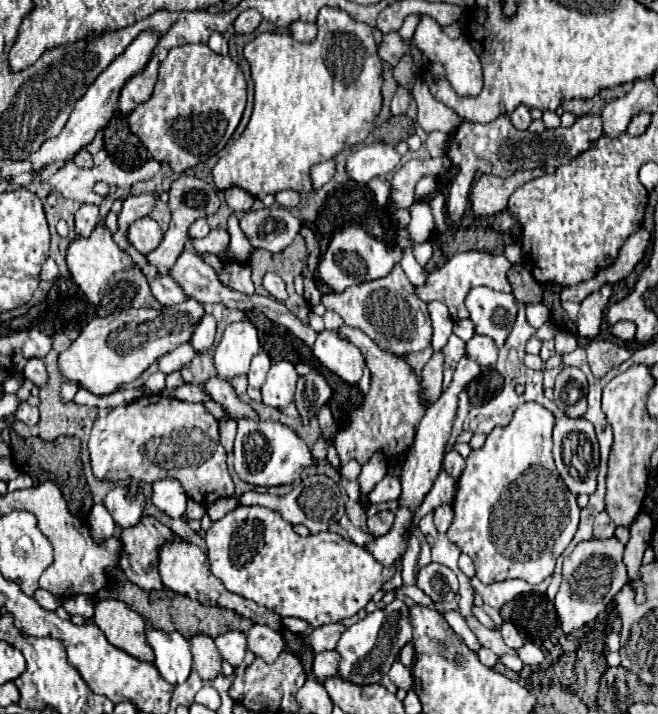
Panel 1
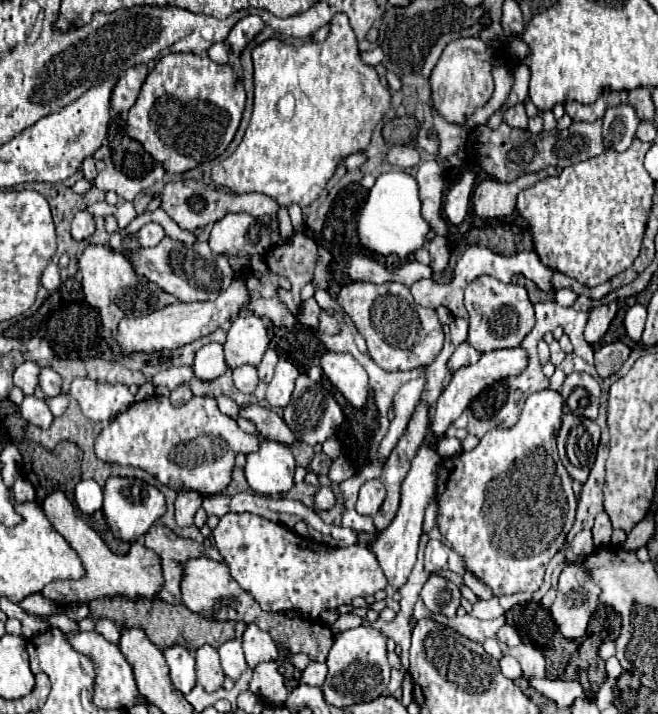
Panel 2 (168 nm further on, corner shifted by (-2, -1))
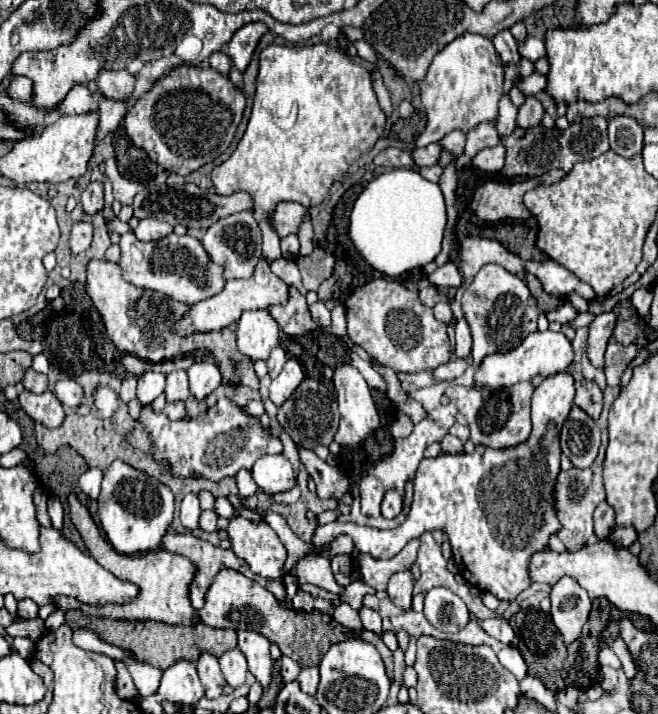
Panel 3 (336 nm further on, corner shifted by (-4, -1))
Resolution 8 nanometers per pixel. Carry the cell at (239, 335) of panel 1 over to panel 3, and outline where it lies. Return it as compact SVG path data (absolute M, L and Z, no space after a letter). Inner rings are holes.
M245 311L237 323L237 347L243 355L247 355L249 359L257 361L257 359L267 359L271 349L279 345L279 327L275 323L275 319L265 311Z

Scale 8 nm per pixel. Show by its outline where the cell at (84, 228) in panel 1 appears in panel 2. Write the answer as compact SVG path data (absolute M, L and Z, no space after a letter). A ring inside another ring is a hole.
M79 211L71 223L71 235L75 241L83 241L91 237L95 231L95 221L87 211Z

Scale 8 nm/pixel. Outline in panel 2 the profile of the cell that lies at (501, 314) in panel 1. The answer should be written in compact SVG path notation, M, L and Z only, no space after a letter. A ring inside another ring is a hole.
M479 275L465 289L465 309L469 313L469 345L479 353L517 347L535 325L533 303L525 287L503 283L491 275Z

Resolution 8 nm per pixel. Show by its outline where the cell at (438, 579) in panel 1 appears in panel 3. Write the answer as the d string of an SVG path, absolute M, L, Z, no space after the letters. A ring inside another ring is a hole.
M435 587L427 591L423 613L431 625L447 633L455 633L469 623L469 611L465 603L447 587Z

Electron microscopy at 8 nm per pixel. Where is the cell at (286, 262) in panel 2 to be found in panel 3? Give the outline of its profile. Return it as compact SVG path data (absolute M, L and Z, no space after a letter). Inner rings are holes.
M315 247L311 255L307 255L307 257L299 255L295 259L295 263L297 263L299 271L301 271L305 289L307 291L317 291L317 287L333 273L335 259L333 259L333 255L329 255L323 249Z

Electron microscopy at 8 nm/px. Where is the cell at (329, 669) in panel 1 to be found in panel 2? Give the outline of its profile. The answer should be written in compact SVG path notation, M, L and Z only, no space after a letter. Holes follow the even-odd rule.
M309 663L305 671L301 673L301 683L311 687L321 687L327 677L327 665L325 663Z

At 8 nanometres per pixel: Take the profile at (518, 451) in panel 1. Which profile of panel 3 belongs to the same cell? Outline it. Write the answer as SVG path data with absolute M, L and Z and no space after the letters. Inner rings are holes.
M557 373L557 375L549 375L533 393L533 399L531 399L531 437L527 441L523 441L523 445L515 445L511 449L491 449L487 445L477 445L475 451L469 455L469 453L457 453L457 455L439 455L435 459L423 459L421 465L417 467L417 473L415 473L415 499L413 499L413 505L411 505L411 511L405 519L403 525L399 525L397 529L391 529L391 531L379 531L379 529L371 529L371 527L361 527L361 525L355 525L355 523L343 523L343 521L333 521L329 525L321 525L315 535L313 535L313 545L315 547L327 547L339 533L347 533L349 537L353 537L357 549L361 553L369 553L371 557L375 559L391 559L395 557L413 537L419 537L423 535L425 531L443 531L449 535L449 543L453 547L453 559L457 563L457 569L461 573L461 577L471 583L473 587L477 587L479 591L485 591L485 593L491 593L495 595L497 599L505 599L505 601L515 601L515 597L525 591L529 585L531 585L531 577L527 573L527 561L531 561L531 557L543 549L547 549L547 543L549 543L549 537L555 535L559 529L561 529L561 523L559 523L559 517L557 517L557 509L555 509L555 485L557 485L557 477L559 477L559 471L561 471L561 449L559 449L559 433L561 433L561 427L571 411L571 403L573 403L573 395L575 395L575 387L573 387L573 377L567 375L567 373Z

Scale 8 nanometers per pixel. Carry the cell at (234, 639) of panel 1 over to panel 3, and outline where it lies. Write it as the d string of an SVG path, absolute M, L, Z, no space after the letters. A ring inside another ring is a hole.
M231 649L231 651L225 651L221 657L219 657L219 663L221 663L221 673L225 675L227 683L231 687L239 687L245 683L245 675L247 675L247 659L243 657L241 649Z

